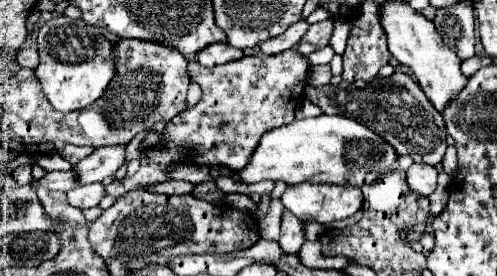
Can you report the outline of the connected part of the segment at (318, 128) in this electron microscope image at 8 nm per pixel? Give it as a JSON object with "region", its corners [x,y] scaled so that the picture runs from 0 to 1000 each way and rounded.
{"region":[[[642,417],[626,431],[594,431],[581,453],[529,482],[517,540],[497,598],[477,620],[481,656],[521,663],[533,649],[598,663],[678,663],[690,678],[730,670],[738,627],[779,612],[799,576],[795,547],[746,467],[686,417]]]}

